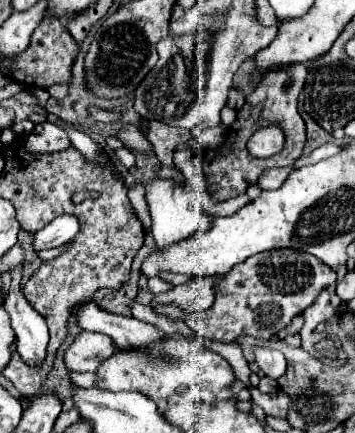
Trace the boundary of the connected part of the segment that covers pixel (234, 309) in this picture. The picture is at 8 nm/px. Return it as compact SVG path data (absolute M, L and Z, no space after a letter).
M293 248L267 250L233 266L231 272L215 280L215 302L203 314L187 314L185 324L207 340L233 342L239 336L253 336L261 340L273 338L283 330L293 316L301 314L313 304L319 290L335 284L337 274L313 254Z

